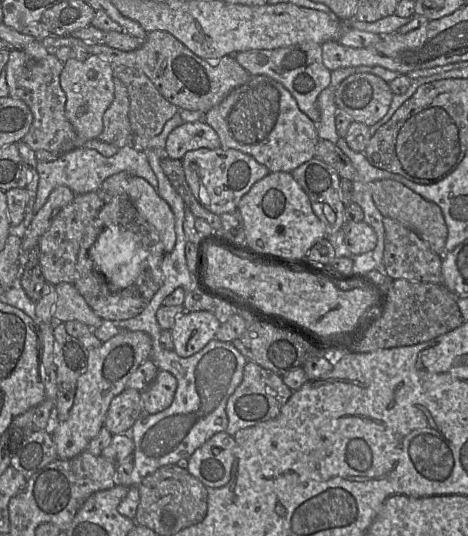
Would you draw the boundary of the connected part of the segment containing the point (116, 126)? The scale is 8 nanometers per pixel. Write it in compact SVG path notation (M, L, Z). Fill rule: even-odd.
M113 77L114 99L103 114L103 131L97 139L122 148L131 144L131 125L129 122L129 96L126 86Z

